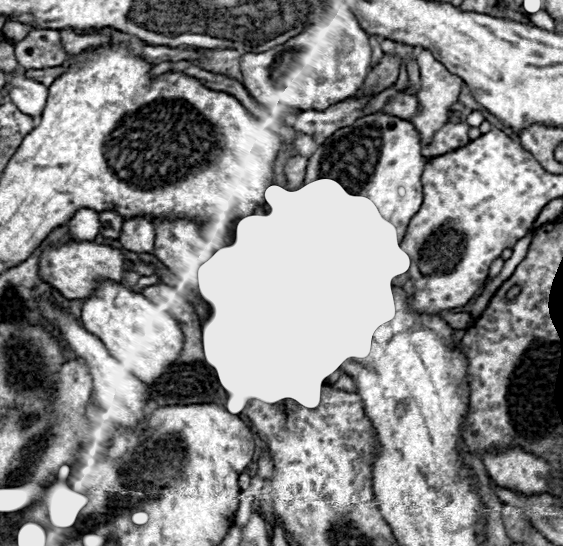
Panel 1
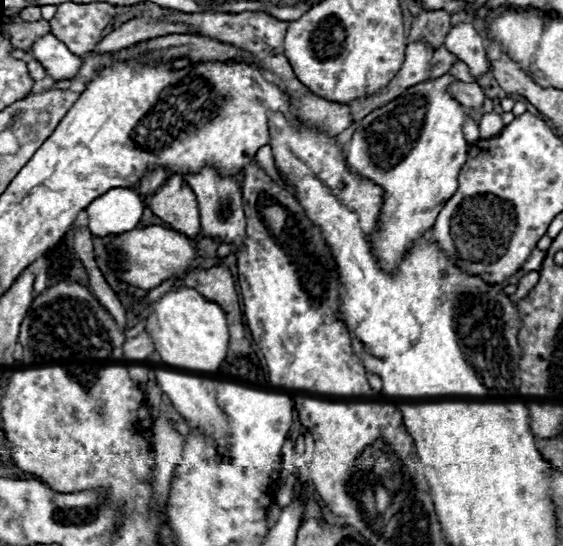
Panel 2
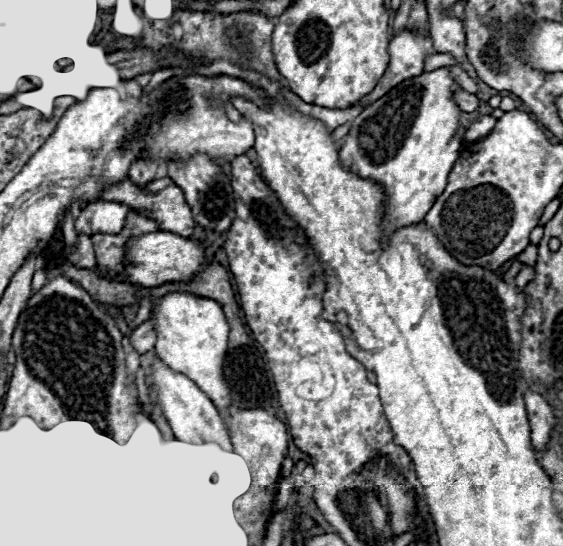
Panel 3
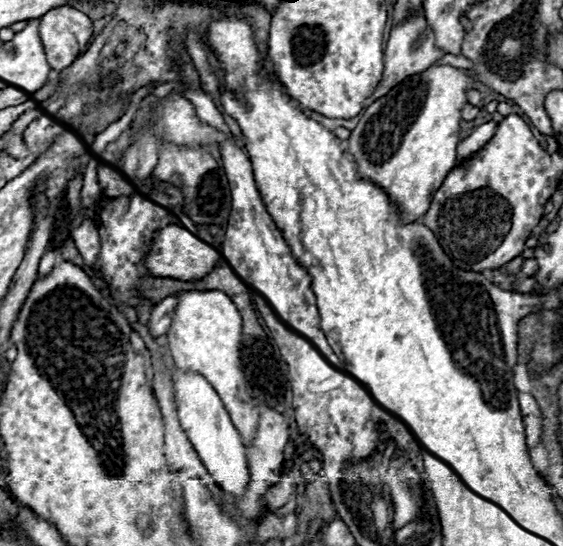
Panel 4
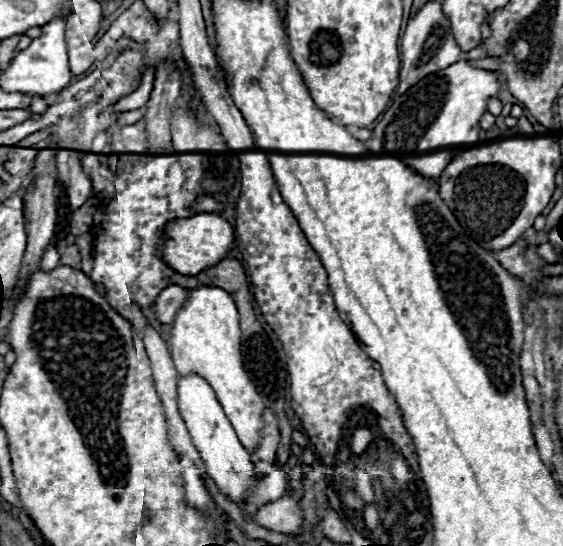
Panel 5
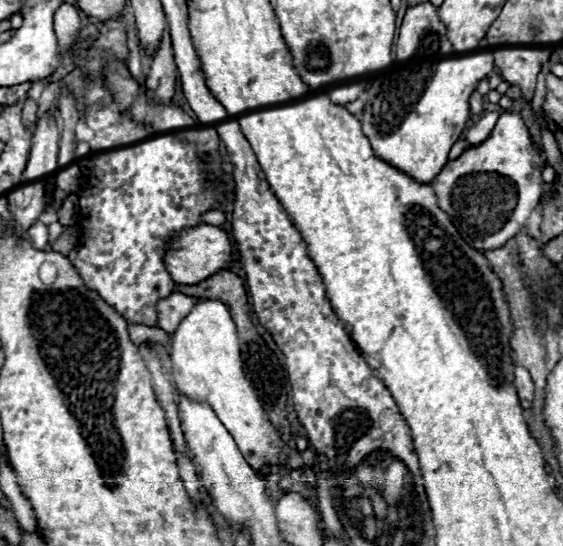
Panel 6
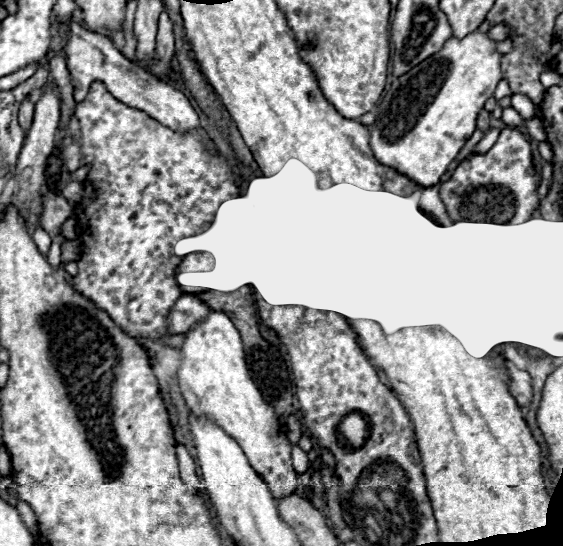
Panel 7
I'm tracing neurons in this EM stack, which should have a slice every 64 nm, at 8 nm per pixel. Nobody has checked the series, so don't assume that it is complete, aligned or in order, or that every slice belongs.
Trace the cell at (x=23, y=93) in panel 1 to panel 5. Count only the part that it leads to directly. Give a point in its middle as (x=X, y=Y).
(x=42, y=69)

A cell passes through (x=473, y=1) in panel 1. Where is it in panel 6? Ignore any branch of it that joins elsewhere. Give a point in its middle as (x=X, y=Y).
(x=531, y=29)

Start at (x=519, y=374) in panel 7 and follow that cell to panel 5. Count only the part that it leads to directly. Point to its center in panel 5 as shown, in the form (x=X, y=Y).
(x=533, y=395)

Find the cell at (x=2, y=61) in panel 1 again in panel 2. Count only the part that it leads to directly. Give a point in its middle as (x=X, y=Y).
(x=23, y=34)

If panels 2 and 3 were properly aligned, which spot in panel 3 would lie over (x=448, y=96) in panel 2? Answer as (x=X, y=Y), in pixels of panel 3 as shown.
(x=434, y=95)

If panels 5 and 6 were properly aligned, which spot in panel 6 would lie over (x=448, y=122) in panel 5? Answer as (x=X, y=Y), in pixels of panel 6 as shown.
(x=433, y=97)

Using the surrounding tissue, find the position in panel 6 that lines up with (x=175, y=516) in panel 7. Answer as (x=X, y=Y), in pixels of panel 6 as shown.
(x=174, y=514)

